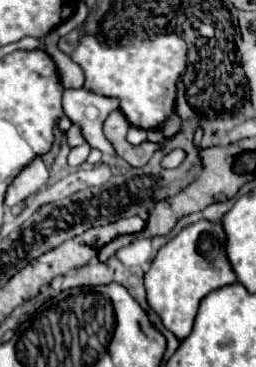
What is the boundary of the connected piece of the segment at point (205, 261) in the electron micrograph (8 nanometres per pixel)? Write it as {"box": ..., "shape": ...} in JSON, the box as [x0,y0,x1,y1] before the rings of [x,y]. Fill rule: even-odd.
{"box":[145,220,237,340],"shape":[[[199,220],[185,226],[173,240],[159,248],[149,272],[145,274],[147,302],[161,316],[165,328],[169,328],[179,340],[187,338],[193,328],[193,320],[201,298],[209,292],[233,284],[237,274],[227,258],[227,236],[223,222]]]}

